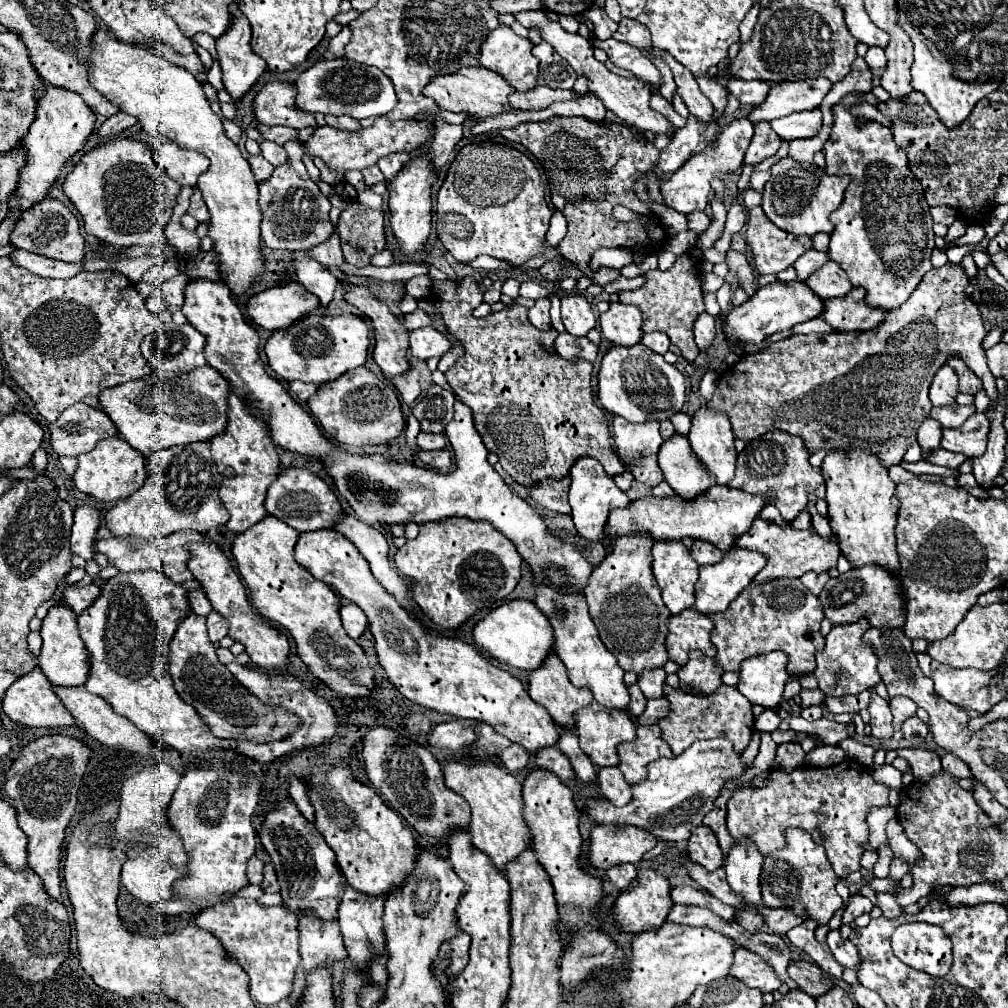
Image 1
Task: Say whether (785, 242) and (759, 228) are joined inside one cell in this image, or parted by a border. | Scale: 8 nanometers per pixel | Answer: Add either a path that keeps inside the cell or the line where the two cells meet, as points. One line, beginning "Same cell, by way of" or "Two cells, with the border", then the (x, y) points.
Same cell, by way of (773, 249)

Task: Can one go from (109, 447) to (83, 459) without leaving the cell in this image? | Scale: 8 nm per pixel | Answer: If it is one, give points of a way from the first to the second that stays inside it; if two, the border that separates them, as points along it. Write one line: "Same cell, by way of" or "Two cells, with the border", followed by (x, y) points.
Same cell, by way of (103, 466), (86, 462)

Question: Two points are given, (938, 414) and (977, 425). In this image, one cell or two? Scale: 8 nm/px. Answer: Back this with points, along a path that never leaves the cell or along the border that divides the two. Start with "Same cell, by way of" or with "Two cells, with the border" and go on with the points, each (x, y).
Two cells, with the border (943, 429), (959, 428), (962, 424), (966, 423), (966, 420), (968, 420), (968, 418), (971, 418), (976, 413)

